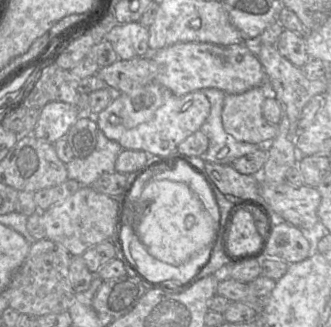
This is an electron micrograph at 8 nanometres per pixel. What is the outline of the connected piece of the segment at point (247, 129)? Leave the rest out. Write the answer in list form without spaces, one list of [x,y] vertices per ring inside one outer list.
[[[265,86],[241,94],[226,94],[222,109],[225,131],[238,141],[268,145],[278,132],[278,125],[269,123],[262,113],[268,94]]]

